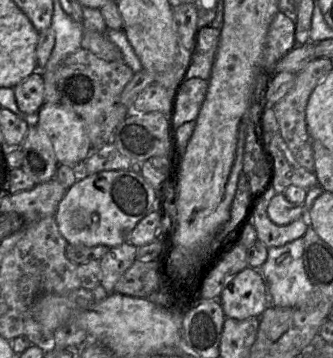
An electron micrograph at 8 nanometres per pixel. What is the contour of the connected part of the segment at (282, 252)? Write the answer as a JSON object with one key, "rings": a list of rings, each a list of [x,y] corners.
{"rings":[[[303,237],[280,247],[270,247],[263,266],[254,268],[265,278],[271,304],[297,306],[312,292],[313,285],[304,268],[303,251]]]}

